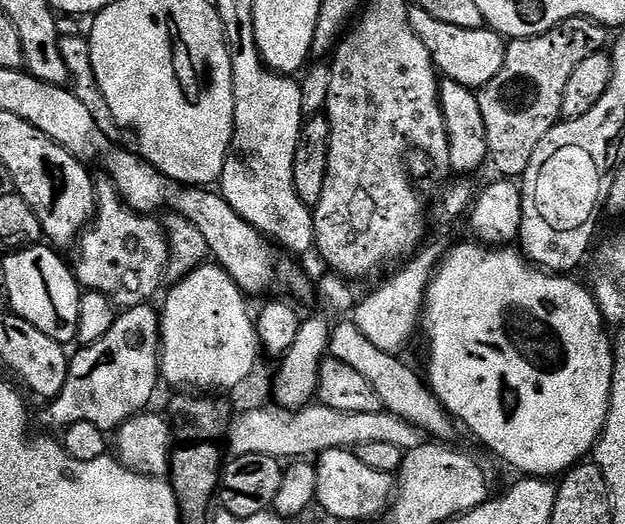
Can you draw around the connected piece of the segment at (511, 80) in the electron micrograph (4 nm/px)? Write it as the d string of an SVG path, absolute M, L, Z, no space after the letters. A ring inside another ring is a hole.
M571 18L559 22L554 29L544 34L533 38L513 38L507 43L506 60L498 76L494 76L490 84L481 86L476 95L482 108L482 120L486 124L488 162L497 170L497 175L511 180L523 179L526 168L530 168L530 156L534 156L534 148L538 148L538 144L542 144L542 136L546 136L546 132L553 130L557 122L561 121L562 96L566 92L566 84L570 84L570 76L574 76L574 68L578 68L586 56L601 53L609 42L609 27L595 23L591 18Z

